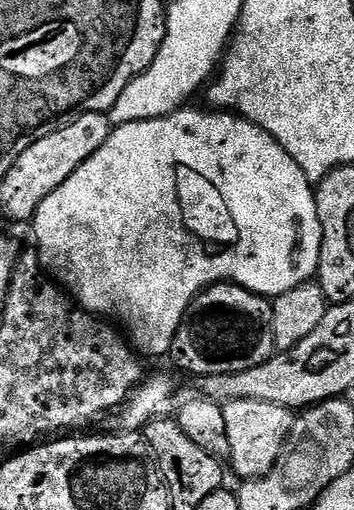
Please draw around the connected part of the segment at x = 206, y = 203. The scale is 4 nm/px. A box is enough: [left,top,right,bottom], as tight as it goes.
[30,109,324,357]

